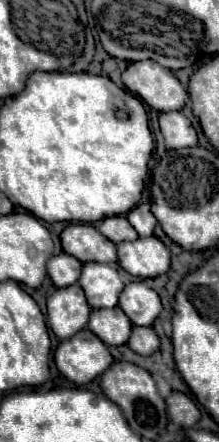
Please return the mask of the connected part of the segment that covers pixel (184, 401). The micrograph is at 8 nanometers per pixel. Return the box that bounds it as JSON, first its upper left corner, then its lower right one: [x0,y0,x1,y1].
[167,392,201,426]

